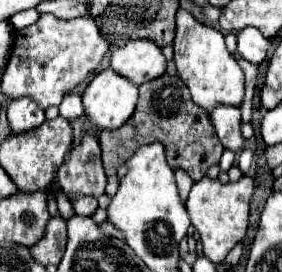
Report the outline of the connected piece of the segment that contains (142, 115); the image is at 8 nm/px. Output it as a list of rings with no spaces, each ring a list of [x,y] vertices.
[[[162,75],[150,83],[140,85],[140,99],[136,105],[134,115],[118,129],[114,131],[100,131],[100,149],[102,149],[102,163],[108,175],[106,195],[114,195],[118,189],[118,177],[116,169],[140,147],[148,145],[152,141],[160,141],[166,149],[168,165],[172,169],[180,167],[184,169],[194,181],[200,181],[206,171],[212,165],[218,165],[222,157],[222,143],[218,141],[218,135],[214,133],[214,127],[210,123],[210,117],[206,109],[198,109],[198,105],[192,103],[190,93],[180,77]]]

